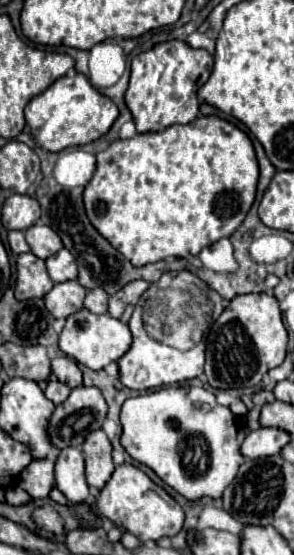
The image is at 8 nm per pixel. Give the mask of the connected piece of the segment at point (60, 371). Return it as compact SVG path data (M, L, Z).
M54 357L52 359L52 373L56 375L58 381L66 383L68 387L82 385L82 371L72 357Z

